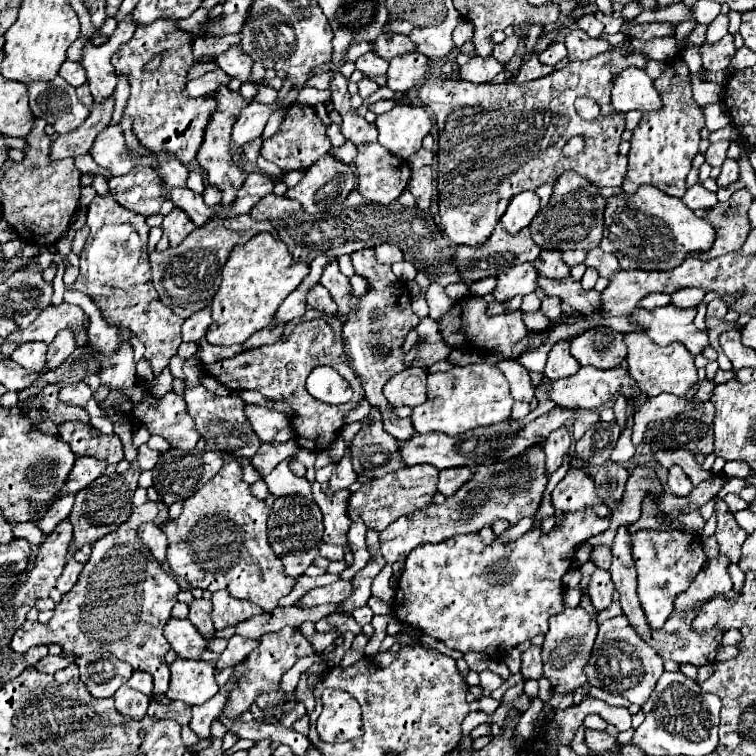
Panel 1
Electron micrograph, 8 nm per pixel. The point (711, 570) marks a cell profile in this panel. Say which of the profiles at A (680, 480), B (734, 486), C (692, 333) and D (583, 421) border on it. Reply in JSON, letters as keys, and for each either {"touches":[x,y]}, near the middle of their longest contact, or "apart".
{"A":"apart","B":"apart","C":"apart","D":"apart"}

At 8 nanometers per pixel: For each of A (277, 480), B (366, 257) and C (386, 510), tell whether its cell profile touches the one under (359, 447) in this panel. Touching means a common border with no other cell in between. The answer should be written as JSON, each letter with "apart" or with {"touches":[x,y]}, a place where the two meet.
{"A":"apart","B":{"touches":[383,425]},"C":{"touches":[391,472]}}

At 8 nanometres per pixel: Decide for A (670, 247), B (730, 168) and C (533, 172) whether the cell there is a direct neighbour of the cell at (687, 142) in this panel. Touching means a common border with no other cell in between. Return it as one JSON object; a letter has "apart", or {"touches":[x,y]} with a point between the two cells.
{"A":{"touches":[655,187]},"B":"apart","C":{"touches":[626,170]}}

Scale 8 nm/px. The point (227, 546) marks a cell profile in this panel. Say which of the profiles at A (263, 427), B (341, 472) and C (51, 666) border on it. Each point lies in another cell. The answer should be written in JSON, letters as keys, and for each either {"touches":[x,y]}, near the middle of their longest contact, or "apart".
{"A":"apart","B":"apart","C":"apart"}

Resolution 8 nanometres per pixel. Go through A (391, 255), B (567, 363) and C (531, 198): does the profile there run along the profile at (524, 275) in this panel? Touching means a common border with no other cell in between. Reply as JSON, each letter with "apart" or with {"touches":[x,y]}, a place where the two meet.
{"A":"apart","B":"apart","C":"apart"}

